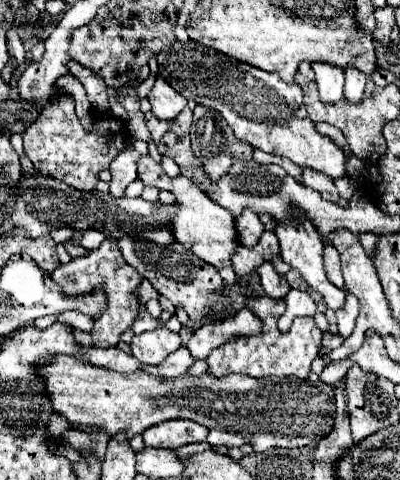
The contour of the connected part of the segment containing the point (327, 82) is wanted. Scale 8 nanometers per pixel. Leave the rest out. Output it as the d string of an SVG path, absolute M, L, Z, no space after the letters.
M312 63L312 69L316 73L320 99L324 103L338 101L342 97L342 87L344 87L344 71L340 71L338 67L332 67L330 63Z

